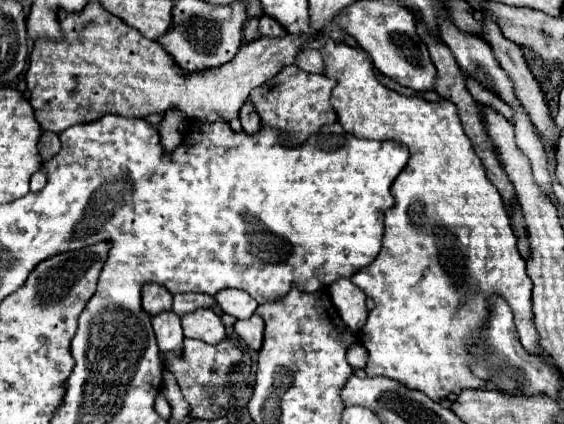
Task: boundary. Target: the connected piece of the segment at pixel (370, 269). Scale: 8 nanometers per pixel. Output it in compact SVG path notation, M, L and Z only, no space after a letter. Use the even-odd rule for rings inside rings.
M329 38L325 74L337 78L331 106L337 112L339 124L349 134L379 142L397 140L411 152L411 162L391 186L395 204L385 210L383 248L373 264L351 276L351 282L375 302L365 326L359 330L359 338L369 352L369 362L365 366L367 376L393 376L393 380L422 391L435 402L446 399L452 392L459 395L465 389L483 388L485 380L471 372L469 346L485 342L483 330L487 328L493 296L501 296L511 306L523 348L529 354L541 354L531 310L533 284L525 272L525 260L517 250L517 238L511 230L499 190L487 180L487 172L483 172L483 164L475 154L469 136L463 132L455 104L447 100L431 102L421 96L405 96L383 86L367 52L347 44L335 44ZM459 228L469 230L467 244L461 244Z

